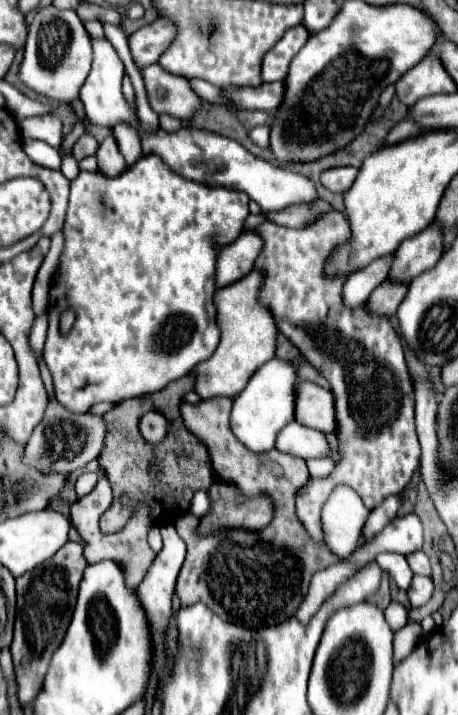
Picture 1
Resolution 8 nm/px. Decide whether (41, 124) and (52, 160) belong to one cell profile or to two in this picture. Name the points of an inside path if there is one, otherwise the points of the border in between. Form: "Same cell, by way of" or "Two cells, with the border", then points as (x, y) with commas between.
Two cells, with the border (22, 139), (40, 140), (44, 143), (47, 143), (48, 145), (51, 145), (52, 147), (58, 148)

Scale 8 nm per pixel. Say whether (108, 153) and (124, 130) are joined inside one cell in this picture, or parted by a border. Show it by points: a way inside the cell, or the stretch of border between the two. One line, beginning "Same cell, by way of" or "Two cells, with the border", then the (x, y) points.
Two cells, with the border (112, 132), (114, 139), (116, 140), (118, 149), (120, 150), (122, 157), (124, 157), (124, 161), (127, 168)

